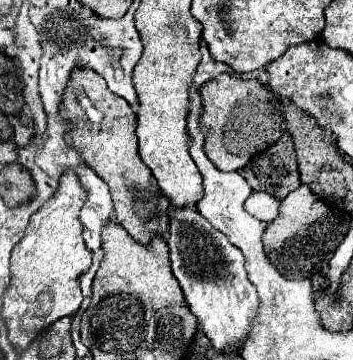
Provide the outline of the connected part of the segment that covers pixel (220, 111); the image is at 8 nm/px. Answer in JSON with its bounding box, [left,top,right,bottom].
[199,74,285,170]

